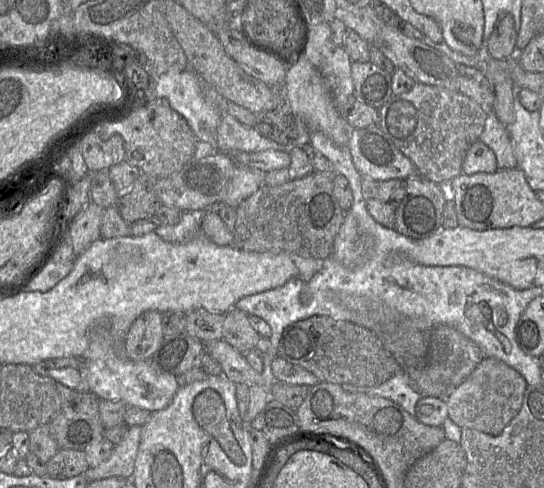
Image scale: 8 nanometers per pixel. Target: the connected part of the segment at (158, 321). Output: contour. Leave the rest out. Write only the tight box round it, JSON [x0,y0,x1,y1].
[125,311,163,361]

